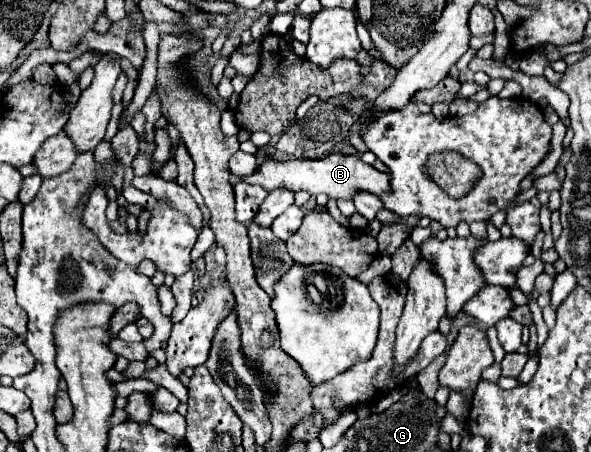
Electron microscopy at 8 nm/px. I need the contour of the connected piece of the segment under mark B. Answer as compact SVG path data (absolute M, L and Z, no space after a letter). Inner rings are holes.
M328 154L320 160L274 160L274 158L266 158L252 174L242 178L246 184L258 184L262 186L266 192L272 192L276 188L286 188L292 192L298 190L306 190L312 196L316 194L326 194L330 198L336 200L352 200L354 194L358 192L370 192L370 194L384 194L390 192L390 174L376 170L374 166L366 164L358 154Z

